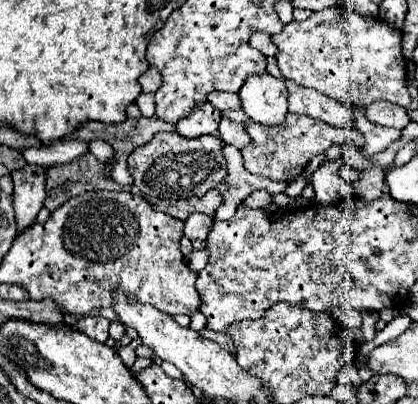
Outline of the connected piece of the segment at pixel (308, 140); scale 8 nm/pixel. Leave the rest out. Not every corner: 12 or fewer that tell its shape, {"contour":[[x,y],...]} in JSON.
{"contour":[[288,113],[278,127],[250,121],[244,167],[294,181],[330,145],[364,147],[358,129]]}

